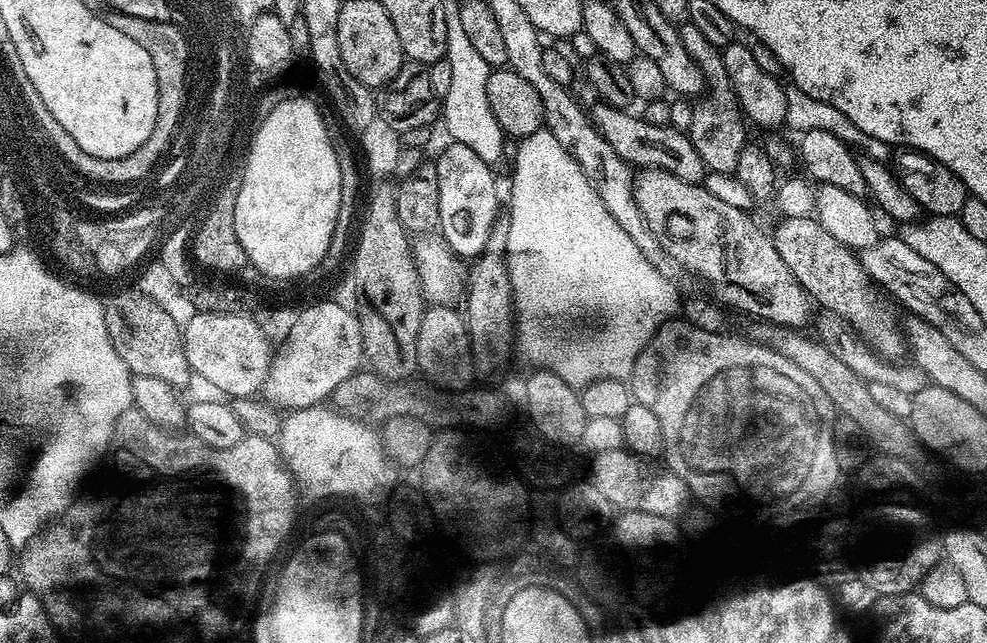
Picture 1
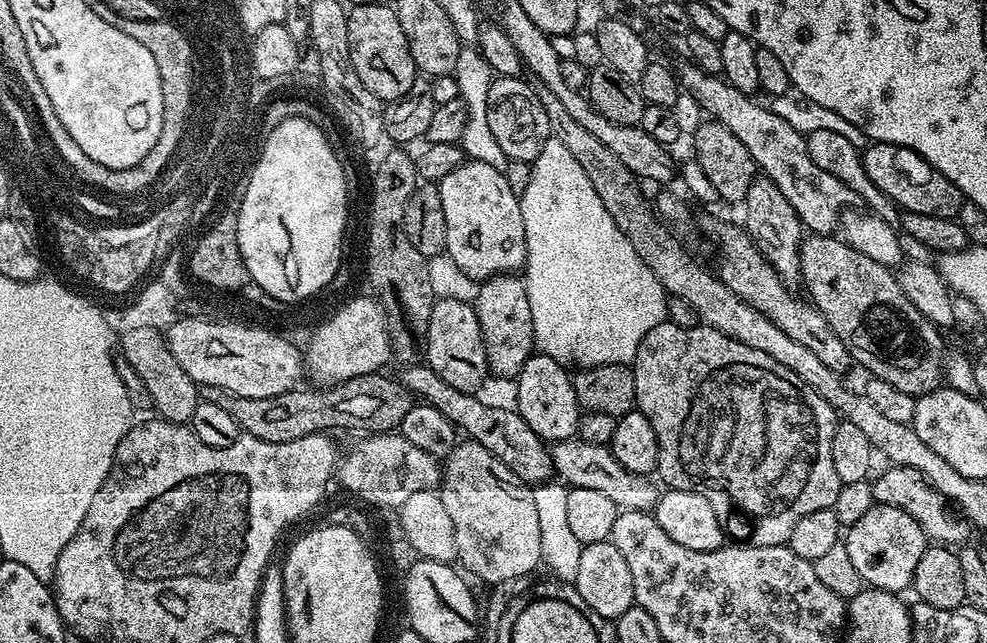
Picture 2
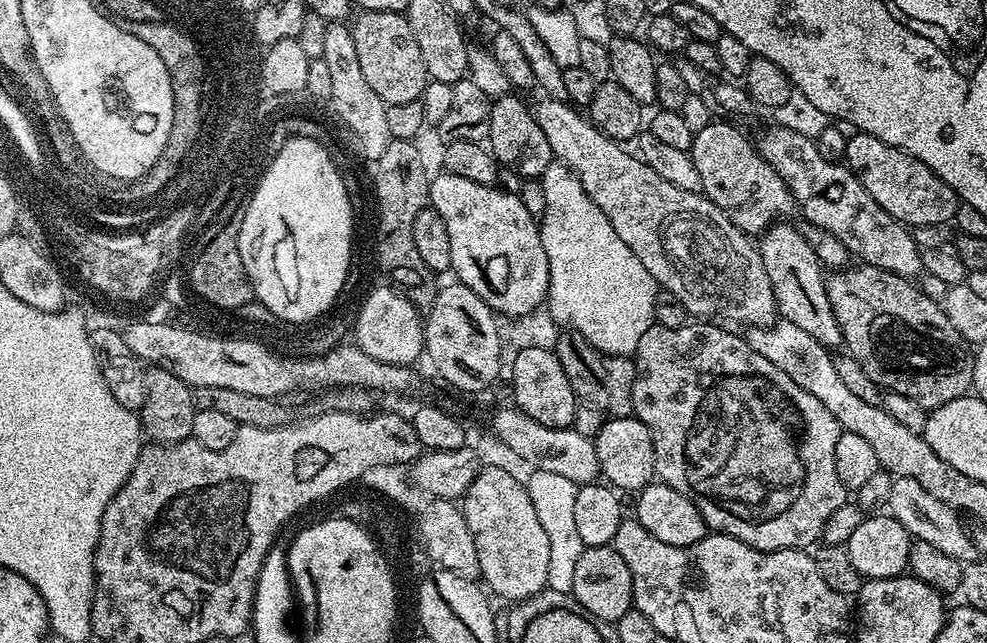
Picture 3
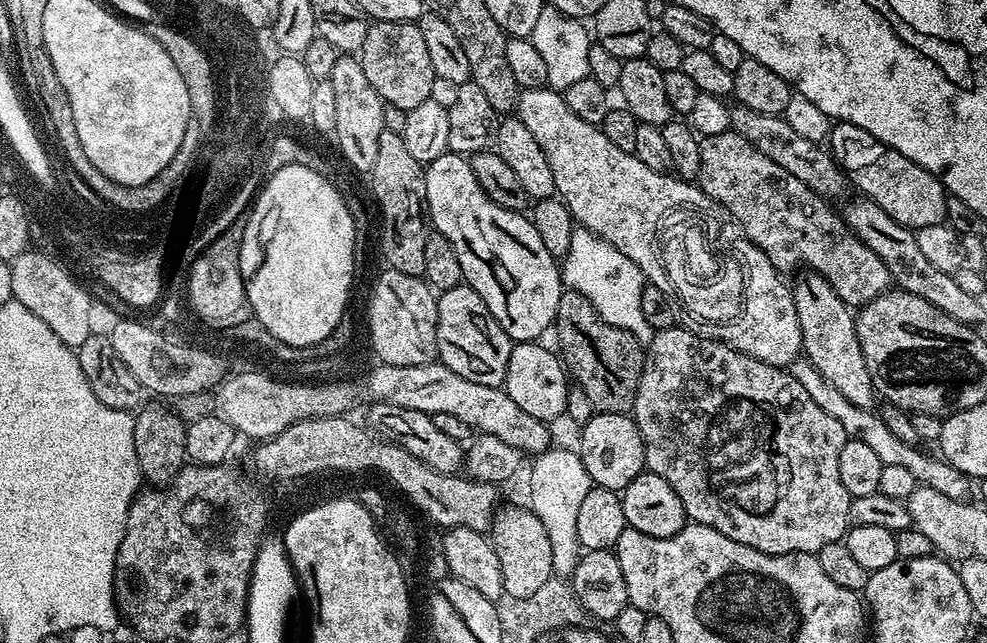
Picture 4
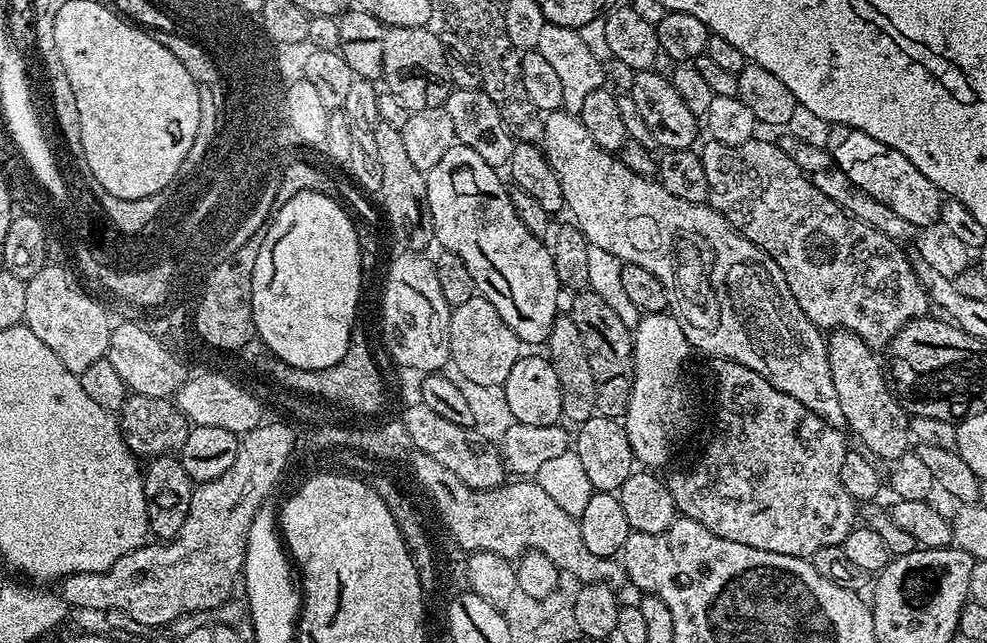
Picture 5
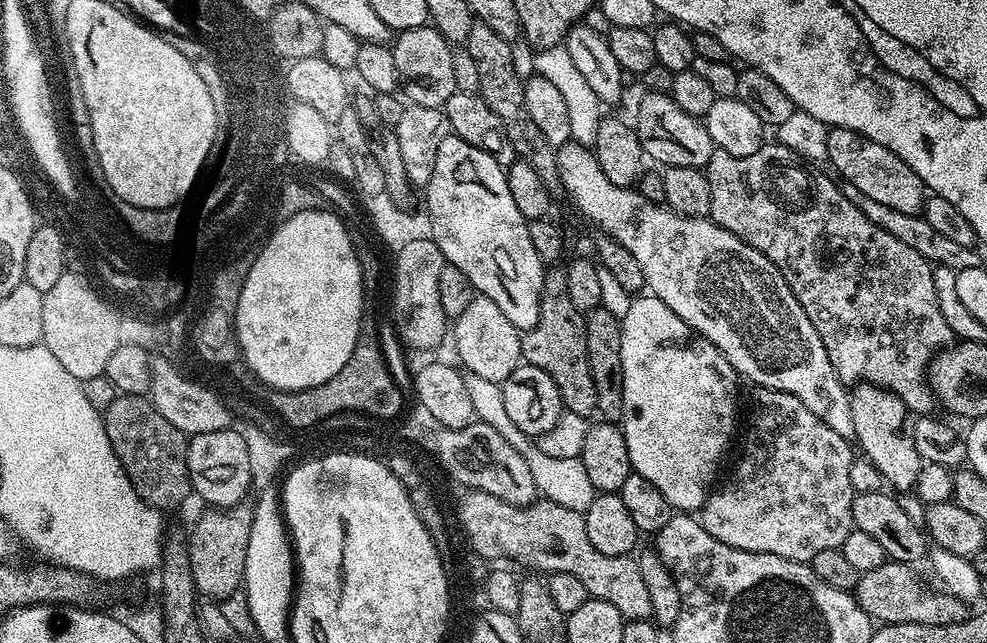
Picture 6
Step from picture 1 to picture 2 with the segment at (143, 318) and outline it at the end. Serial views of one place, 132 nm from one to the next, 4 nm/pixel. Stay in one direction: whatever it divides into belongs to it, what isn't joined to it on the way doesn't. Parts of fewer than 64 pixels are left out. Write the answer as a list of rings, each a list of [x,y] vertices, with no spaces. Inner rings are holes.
[[[153,326],[132,328],[119,337],[118,348],[124,351],[122,358],[134,366],[134,374],[142,378],[151,407],[156,407],[155,415],[172,424],[187,425],[198,403],[198,385],[178,366],[178,358],[170,354],[165,333]]]

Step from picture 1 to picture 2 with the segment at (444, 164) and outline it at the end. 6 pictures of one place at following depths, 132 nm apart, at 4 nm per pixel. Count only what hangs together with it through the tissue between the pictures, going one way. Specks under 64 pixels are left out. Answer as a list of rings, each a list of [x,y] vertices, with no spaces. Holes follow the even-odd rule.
[[[465,159],[450,174],[438,181],[442,198],[442,209],[446,220],[446,255],[454,260],[458,268],[477,282],[489,280],[492,276],[516,274],[523,269],[526,258],[526,230],[522,222],[520,197],[512,189],[505,173],[493,164]]]

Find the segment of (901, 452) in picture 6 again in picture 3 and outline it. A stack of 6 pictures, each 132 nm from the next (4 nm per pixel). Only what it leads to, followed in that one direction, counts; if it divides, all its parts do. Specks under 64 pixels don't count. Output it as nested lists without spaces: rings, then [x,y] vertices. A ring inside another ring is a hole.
[[[777,222],[759,233],[758,251],[774,290],[777,313],[783,319],[794,322],[794,326],[806,330],[806,334],[810,334],[815,341],[829,348],[841,347],[843,336],[838,318],[834,318],[834,310],[830,306],[826,272],[807,235],[803,231],[800,233],[792,222]]]

